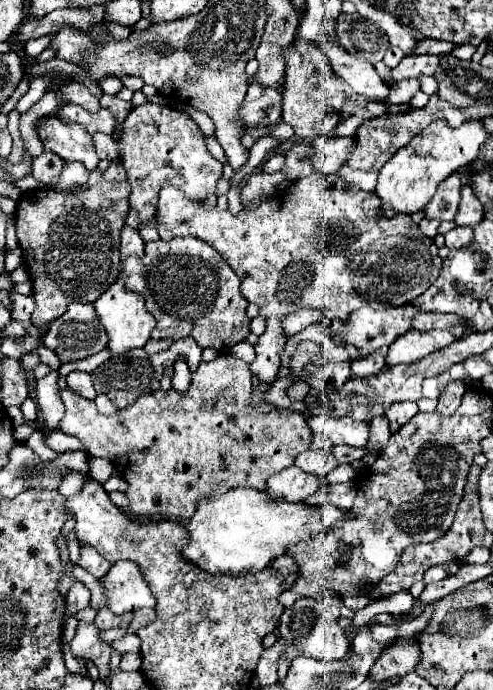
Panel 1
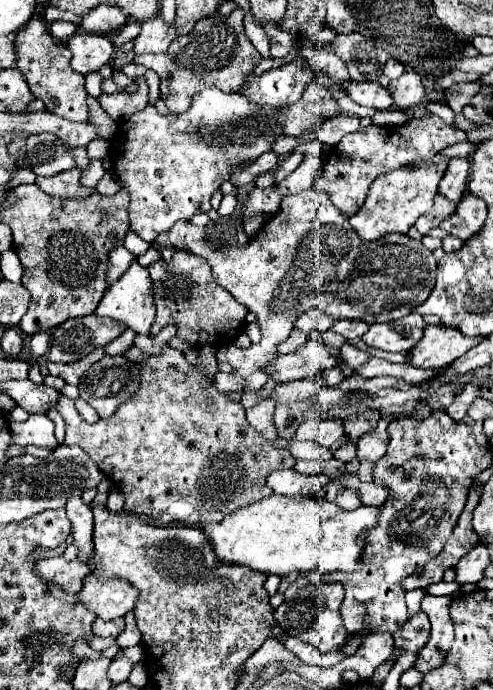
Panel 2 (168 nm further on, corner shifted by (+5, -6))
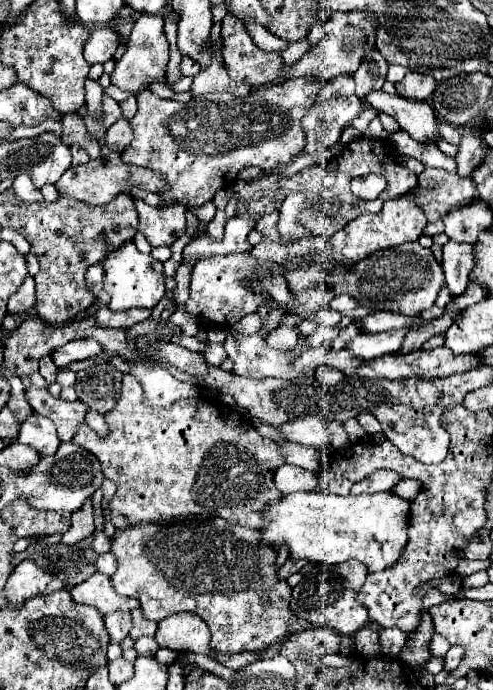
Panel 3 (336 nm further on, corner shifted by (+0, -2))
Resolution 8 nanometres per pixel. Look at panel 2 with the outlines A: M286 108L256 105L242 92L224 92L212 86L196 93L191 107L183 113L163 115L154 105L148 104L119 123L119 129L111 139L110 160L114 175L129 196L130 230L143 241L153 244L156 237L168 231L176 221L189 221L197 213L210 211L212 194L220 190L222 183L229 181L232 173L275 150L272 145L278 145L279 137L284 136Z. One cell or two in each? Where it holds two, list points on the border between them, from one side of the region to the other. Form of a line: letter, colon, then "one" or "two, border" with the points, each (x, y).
A: one

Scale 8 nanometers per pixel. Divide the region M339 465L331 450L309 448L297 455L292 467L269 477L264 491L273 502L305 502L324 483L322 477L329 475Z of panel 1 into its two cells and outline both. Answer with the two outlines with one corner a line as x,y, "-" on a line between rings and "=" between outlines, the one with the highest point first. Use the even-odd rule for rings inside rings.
310,448
297,455
294,464
305,473
320,478
329,475
340,465
331,450
322,451
=
294,464
269,477
264,491
267,492
270,501
298,503
305,502
323,483
322,478
305,473

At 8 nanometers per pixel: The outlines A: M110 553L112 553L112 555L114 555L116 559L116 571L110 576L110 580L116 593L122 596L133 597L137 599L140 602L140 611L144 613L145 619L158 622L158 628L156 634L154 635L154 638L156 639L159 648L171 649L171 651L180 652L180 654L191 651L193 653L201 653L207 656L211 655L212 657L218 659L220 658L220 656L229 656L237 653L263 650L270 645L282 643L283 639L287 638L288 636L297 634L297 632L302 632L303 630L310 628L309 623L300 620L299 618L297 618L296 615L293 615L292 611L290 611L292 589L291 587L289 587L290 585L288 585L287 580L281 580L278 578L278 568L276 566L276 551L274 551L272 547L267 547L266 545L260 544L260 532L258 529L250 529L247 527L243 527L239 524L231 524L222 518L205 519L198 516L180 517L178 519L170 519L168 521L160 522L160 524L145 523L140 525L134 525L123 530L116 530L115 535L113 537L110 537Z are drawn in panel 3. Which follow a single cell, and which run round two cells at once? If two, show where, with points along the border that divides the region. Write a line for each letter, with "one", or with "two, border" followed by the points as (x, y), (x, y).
A: two, border (158, 622), (177, 612), (188, 611), (196, 614), (208, 627), (208, 646), (211, 654)

